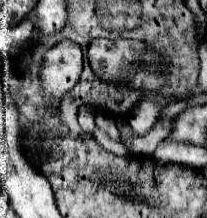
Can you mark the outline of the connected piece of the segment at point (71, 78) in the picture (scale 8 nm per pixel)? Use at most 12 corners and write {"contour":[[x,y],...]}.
{"contour":[[62,39],[46,51],[46,95],[60,99],[82,73],[82,49]]}

